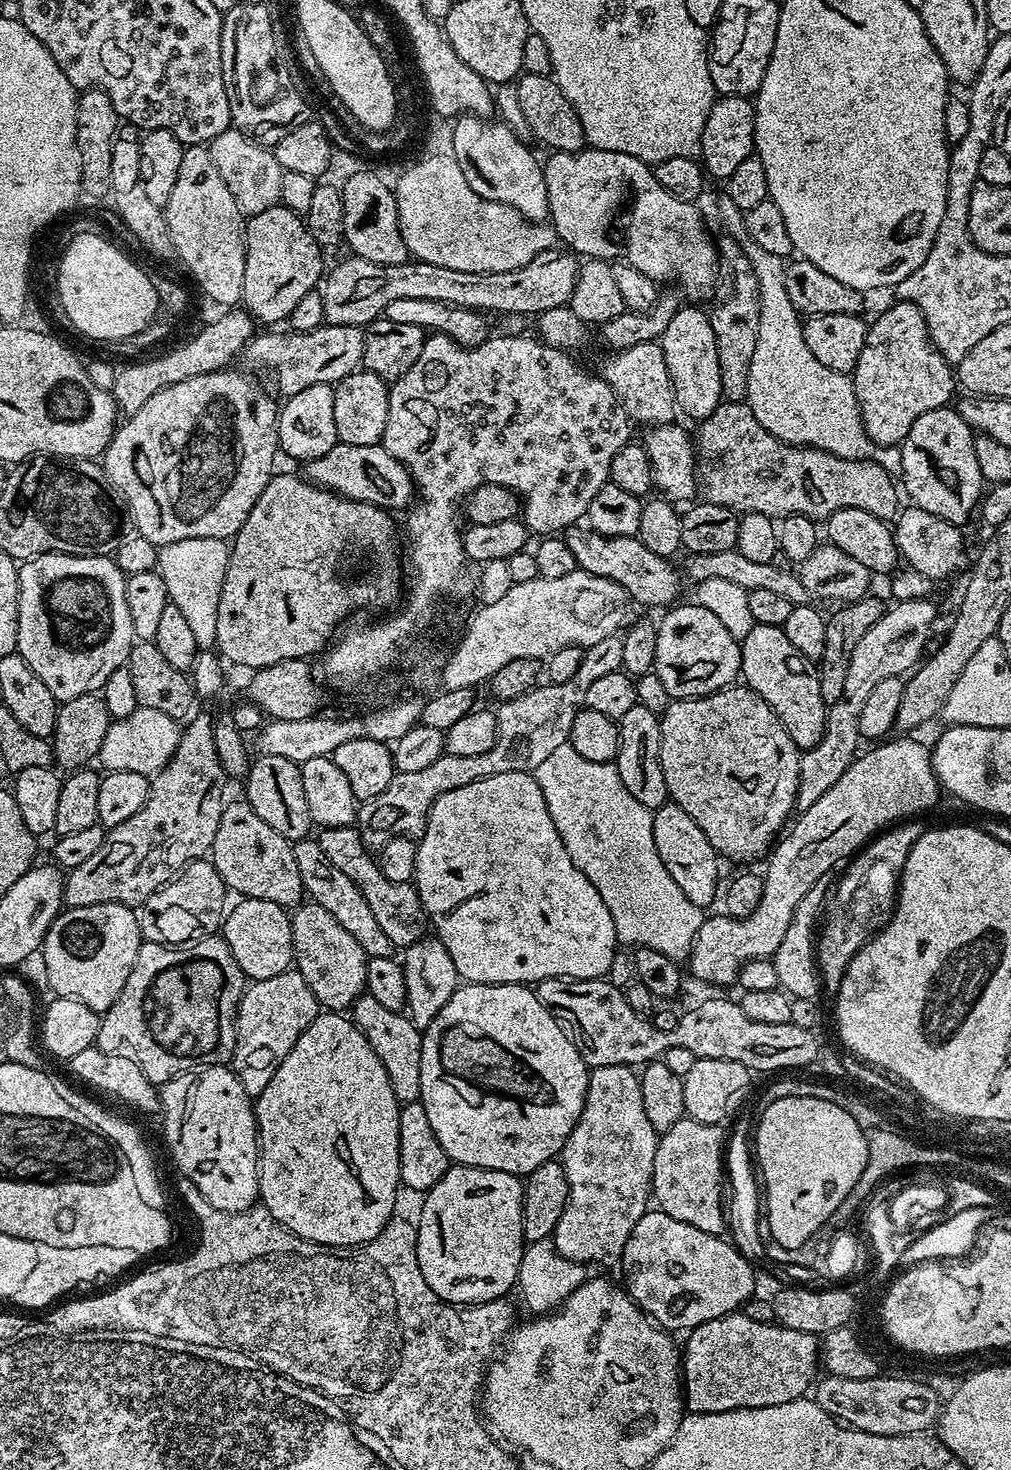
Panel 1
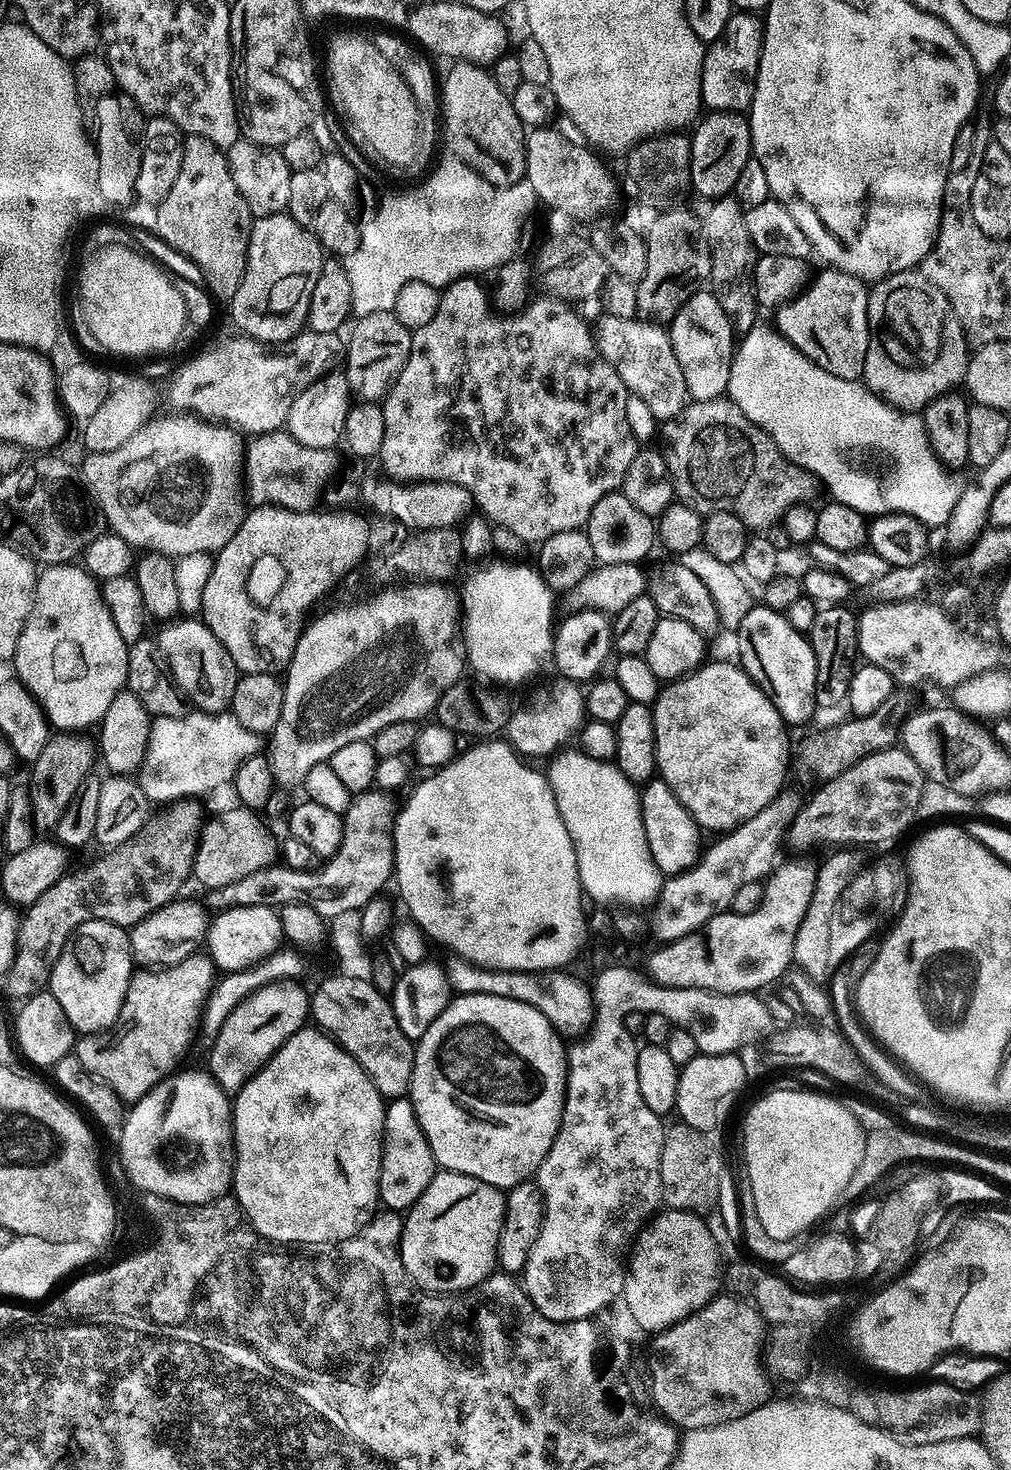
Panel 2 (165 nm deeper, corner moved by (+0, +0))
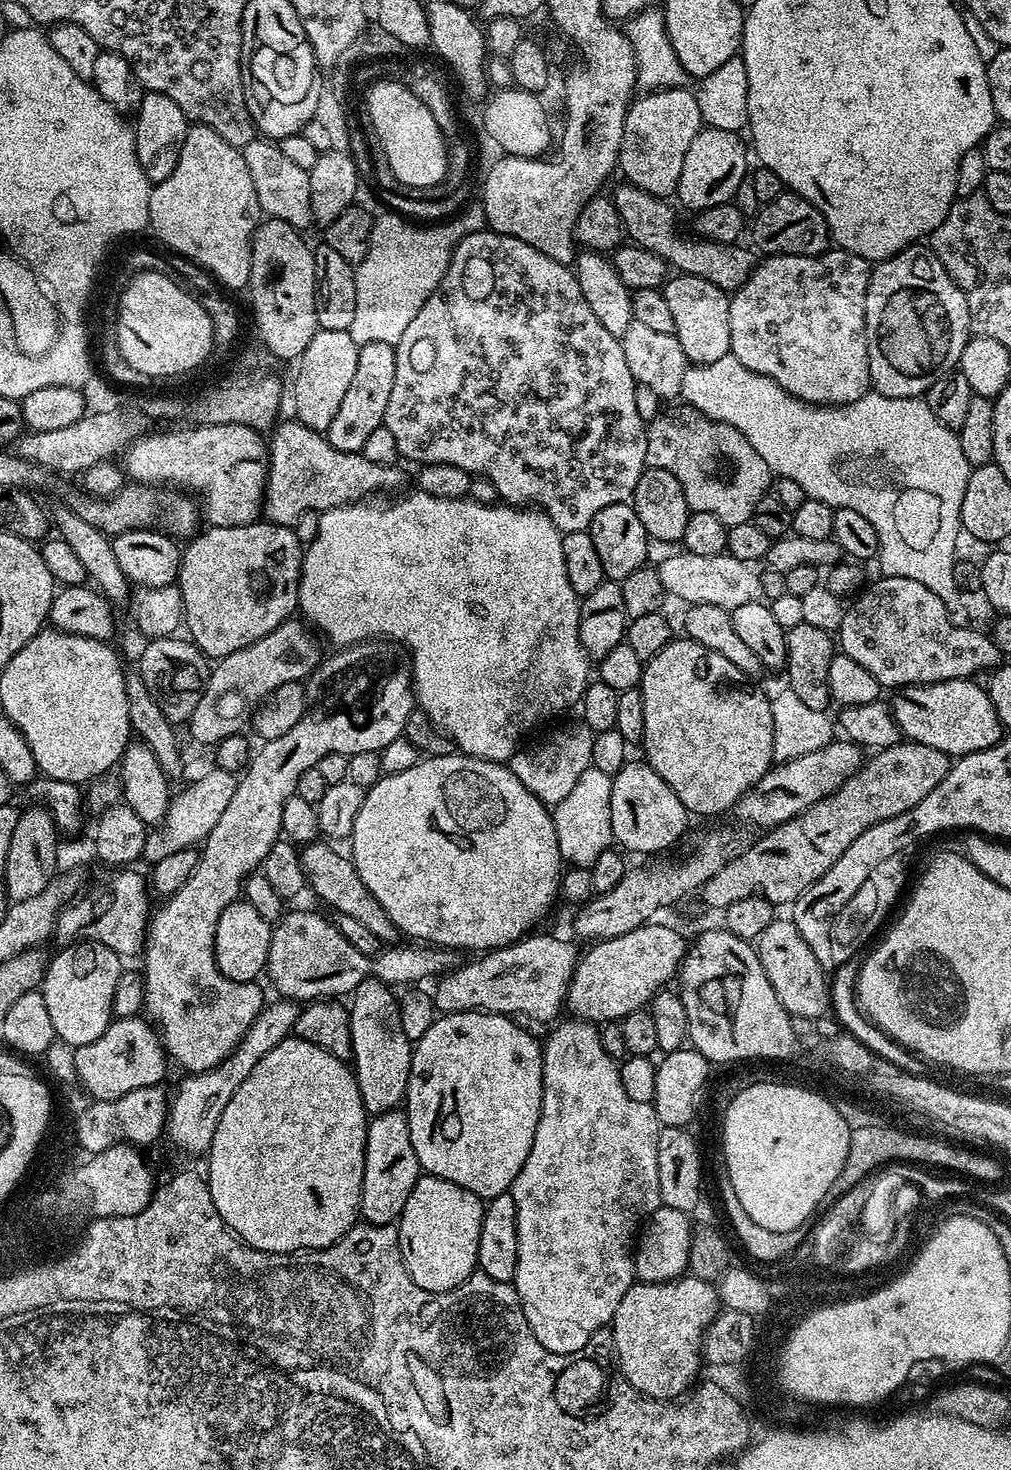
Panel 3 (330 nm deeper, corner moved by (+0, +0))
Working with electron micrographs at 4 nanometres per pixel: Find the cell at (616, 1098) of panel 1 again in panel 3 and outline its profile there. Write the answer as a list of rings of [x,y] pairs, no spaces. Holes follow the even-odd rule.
[[[568,1018],[565,1024],[559,1024],[557,1023],[557,1028],[549,1034],[548,1041],[545,1039],[542,1044],[542,1114],[538,1118],[538,1130],[534,1130],[534,1146],[530,1146],[530,1154],[526,1154],[526,1162],[522,1170],[518,1170],[518,1178],[514,1178],[510,1191],[518,1218],[518,1266],[514,1287],[526,1314],[530,1335],[538,1338],[538,1342],[542,1342],[546,1350],[570,1354],[582,1350],[582,1346],[586,1346],[586,1342],[590,1342],[596,1332],[611,1325],[614,1310],[618,1310],[618,1302],[622,1302],[622,1298],[626,1298],[626,1290],[632,1288],[634,1241],[648,1217],[662,1206],[658,1186],[658,1138],[662,1125],[651,1104],[634,1102],[634,1098],[626,1094],[626,1089],[622,1086],[619,1063],[610,1054],[606,1054],[600,1036],[601,1029],[595,1023]]]

